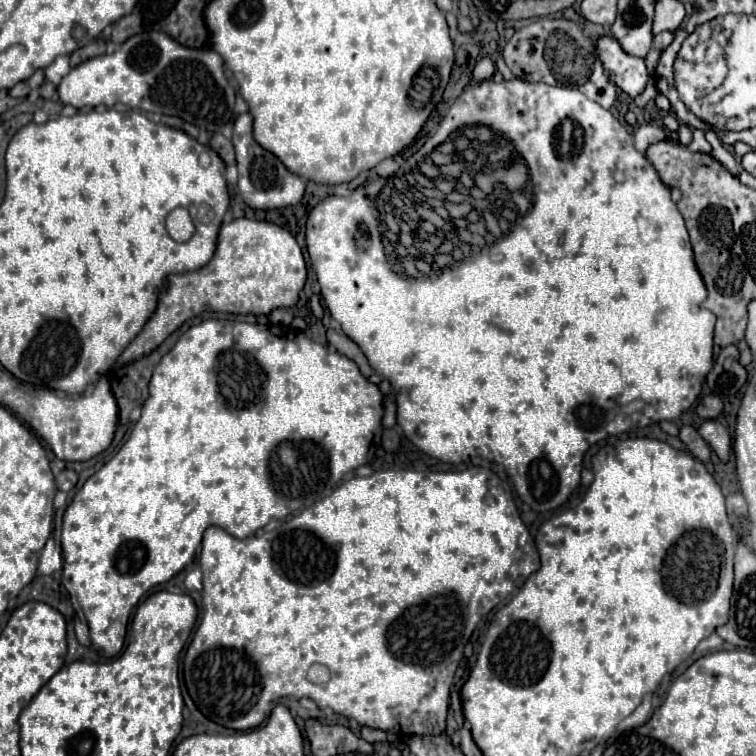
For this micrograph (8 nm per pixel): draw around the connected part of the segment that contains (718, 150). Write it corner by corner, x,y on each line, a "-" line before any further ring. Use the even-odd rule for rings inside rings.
707,131
705,135
707,135
707,141
709,141
711,147
713,147
711,155
713,155
713,157
715,157
731,175
739,175
739,165
735,163
735,157
723,147
723,143
721,143
719,137
715,135
715,131

